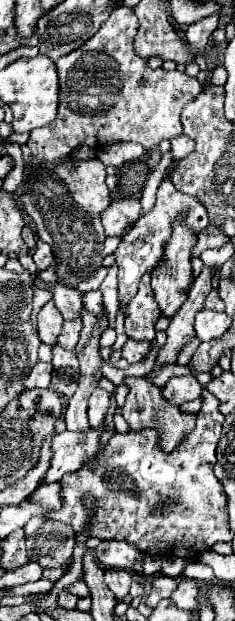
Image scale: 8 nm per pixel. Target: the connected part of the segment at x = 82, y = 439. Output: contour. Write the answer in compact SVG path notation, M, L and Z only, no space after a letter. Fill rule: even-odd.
M90 429L88 433L70 433L62 431L56 433L52 439L52 459L46 475L40 483L54 483L60 481L66 473L82 469L84 461L98 453L98 435L100 429Z

